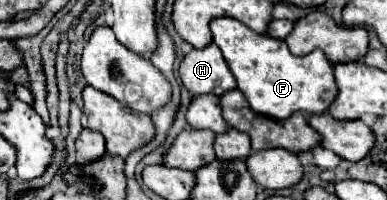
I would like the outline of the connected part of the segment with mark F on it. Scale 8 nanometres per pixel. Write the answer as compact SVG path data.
M218 17L210 25L214 43L220 47L232 75L238 81L238 89L246 95L252 111L272 119L288 119L296 111L308 115L320 115L330 109L338 95L334 83L334 67L322 55L322 51L312 51L308 55L296 57L288 51L286 43L280 39L270 39L270 35L260 35L232 17Z

